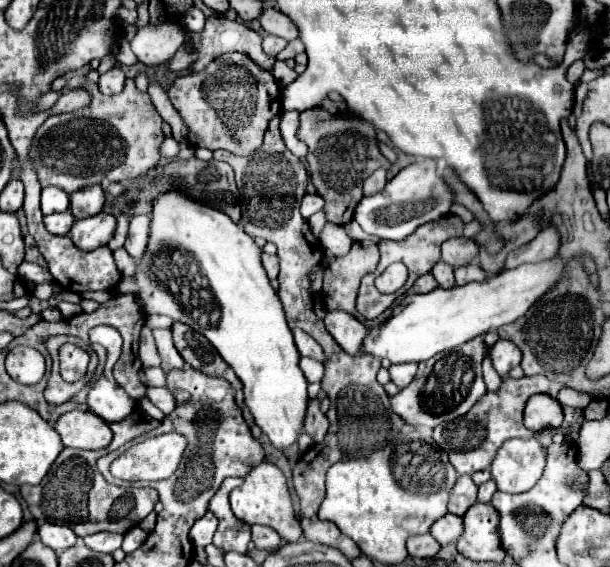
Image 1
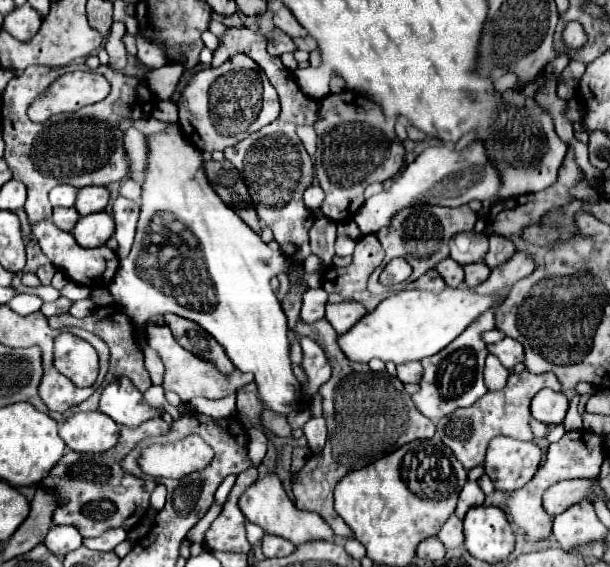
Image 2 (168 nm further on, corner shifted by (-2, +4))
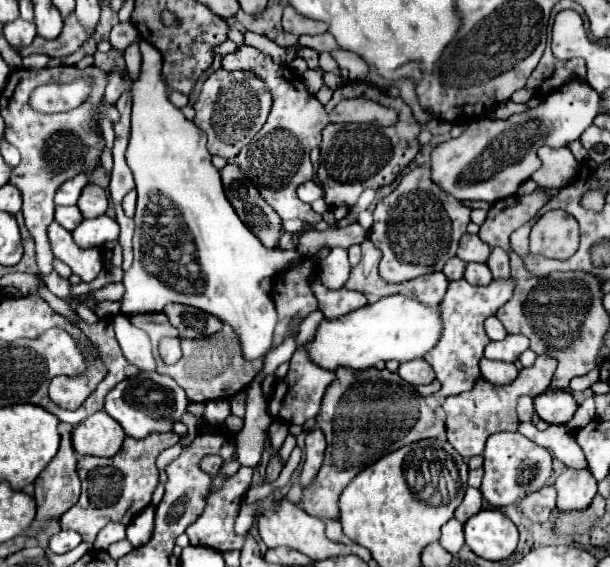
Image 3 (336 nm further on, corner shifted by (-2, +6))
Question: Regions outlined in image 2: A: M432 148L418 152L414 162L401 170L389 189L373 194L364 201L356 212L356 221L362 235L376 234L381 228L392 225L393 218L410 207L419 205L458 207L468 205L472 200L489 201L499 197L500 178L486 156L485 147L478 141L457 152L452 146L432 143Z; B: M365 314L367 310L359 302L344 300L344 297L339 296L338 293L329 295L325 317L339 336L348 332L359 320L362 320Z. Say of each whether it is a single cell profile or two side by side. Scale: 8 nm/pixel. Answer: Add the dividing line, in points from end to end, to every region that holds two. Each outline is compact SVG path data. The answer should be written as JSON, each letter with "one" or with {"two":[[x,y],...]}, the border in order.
{"A":"one","B":"one"}

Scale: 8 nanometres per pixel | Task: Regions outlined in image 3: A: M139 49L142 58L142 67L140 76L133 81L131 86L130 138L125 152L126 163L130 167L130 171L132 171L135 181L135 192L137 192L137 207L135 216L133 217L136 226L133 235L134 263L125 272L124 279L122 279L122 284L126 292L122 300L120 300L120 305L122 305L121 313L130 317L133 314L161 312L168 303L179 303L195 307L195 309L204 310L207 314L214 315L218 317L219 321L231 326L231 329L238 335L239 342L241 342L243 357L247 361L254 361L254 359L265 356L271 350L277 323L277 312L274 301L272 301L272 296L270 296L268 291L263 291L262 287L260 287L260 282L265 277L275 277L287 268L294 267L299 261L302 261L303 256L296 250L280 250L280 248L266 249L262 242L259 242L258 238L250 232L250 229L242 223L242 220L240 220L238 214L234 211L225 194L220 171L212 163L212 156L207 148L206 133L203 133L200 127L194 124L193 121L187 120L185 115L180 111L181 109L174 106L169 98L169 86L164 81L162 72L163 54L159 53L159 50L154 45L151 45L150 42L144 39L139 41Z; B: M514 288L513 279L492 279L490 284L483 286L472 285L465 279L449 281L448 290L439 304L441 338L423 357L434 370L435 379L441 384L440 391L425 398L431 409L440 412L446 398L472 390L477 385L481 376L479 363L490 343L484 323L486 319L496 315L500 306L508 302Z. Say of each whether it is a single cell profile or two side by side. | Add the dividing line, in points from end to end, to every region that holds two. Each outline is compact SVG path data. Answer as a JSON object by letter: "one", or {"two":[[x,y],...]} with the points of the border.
{"A":"one","B":"one"}

